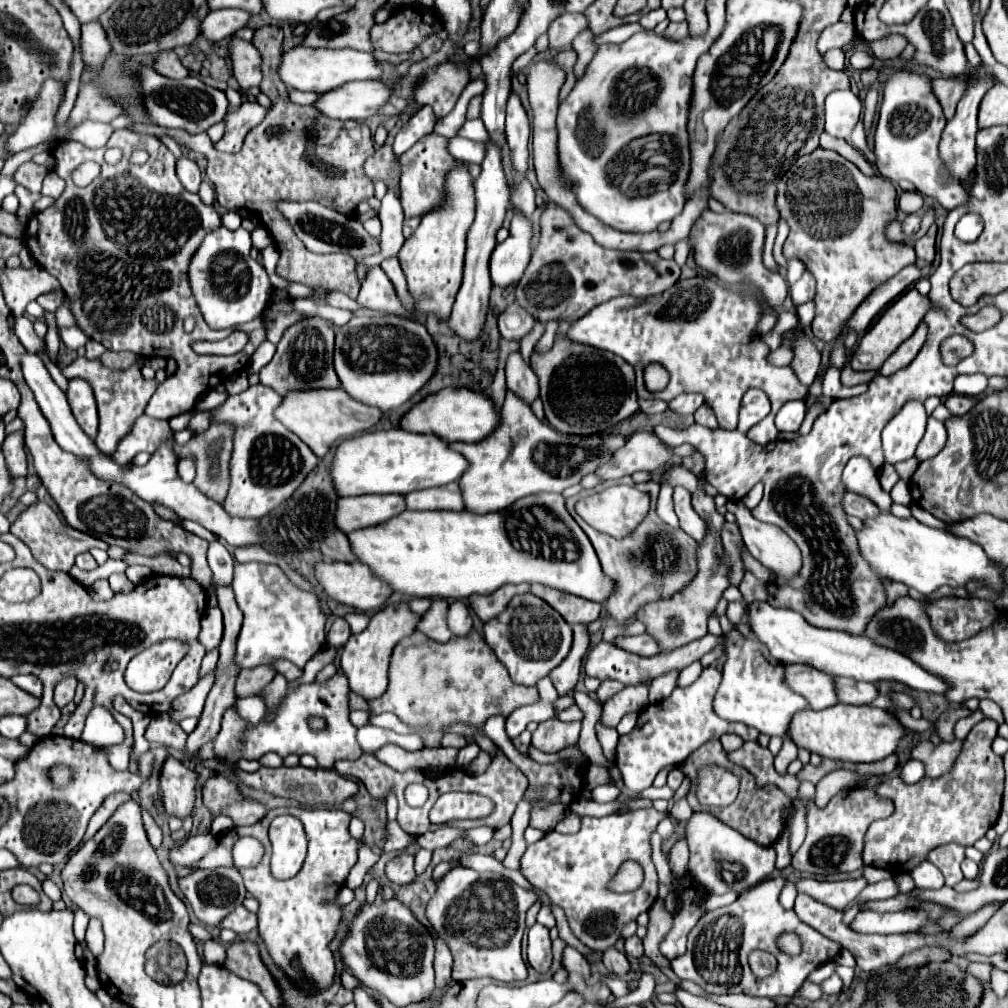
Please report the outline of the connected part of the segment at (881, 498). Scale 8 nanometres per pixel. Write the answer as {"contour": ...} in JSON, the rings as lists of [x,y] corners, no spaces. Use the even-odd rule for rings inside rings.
{"contour":[[[862,456],[852,458],[844,468],[842,480],[850,492],[866,496],[880,508],[880,512],[890,512],[892,498],[890,498],[890,494],[886,494],[882,490],[880,482],[878,482],[878,474],[866,458],[862,458]]]}

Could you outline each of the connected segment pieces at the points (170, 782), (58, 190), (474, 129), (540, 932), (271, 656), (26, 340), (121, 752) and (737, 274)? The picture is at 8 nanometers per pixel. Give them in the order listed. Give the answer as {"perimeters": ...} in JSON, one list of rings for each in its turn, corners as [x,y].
{"perimeters":[[[[168,756],[160,778],[162,802],[168,816],[178,816],[180,820],[192,816],[194,802],[196,802],[196,788],[198,788],[196,782],[198,782],[198,774],[190,772],[188,776],[188,768],[178,760],[170,762],[170,756]]],[[[48,172],[48,176],[44,178],[44,186],[42,186],[42,194],[50,196],[50,198],[58,198],[64,190],[66,182],[62,178],[58,178],[54,172]]],[[[480,118],[466,120],[464,126],[458,130],[458,136],[474,140],[474,142],[484,142],[488,138],[488,134],[484,134],[484,124],[480,122]]],[[[534,924],[528,932],[528,962],[534,970],[546,972],[552,966],[552,940],[548,928]]],[[[236,562],[232,590],[238,608],[244,614],[234,654],[234,662],[240,670],[272,664],[280,658],[304,668],[304,664],[326,646],[326,616],[322,614],[316,596],[298,590],[278,566]]],[[[16,316],[14,318],[14,332],[18,336],[18,340],[22,342],[22,346],[34,354],[38,354],[38,350],[46,352],[46,344],[42,344],[32,328],[32,322],[26,316]]],[[[128,738],[120,746],[112,746],[112,748],[106,748],[106,750],[108,750],[110,766],[114,770],[128,770],[128,766],[130,766],[130,750],[132,750],[132,738]]],[[[704,210],[700,220],[696,220],[696,224],[692,226],[690,244],[692,244],[698,266],[716,274],[720,280],[734,282],[734,284],[748,282],[756,286],[770,306],[778,306],[784,302],[788,294],[788,284],[782,276],[770,272],[762,264],[764,226],[756,218],[746,216],[746,214],[734,214],[734,212],[714,214],[712,210]]]]}

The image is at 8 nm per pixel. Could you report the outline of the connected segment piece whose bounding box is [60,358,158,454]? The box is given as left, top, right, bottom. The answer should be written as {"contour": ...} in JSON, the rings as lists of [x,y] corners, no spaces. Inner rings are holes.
{"contour":[[[76,358],[74,362],[70,362],[68,366],[64,366],[60,370],[66,378],[84,378],[92,384],[92,390],[94,390],[94,396],[98,402],[98,416],[100,416],[96,446],[106,454],[114,454],[120,438],[124,438],[124,434],[128,434],[130,428],[134,426],[136,418],[140,418],[144,414],[144,408],[146,408],[148,400],[152,398],[152,394],[156,392],[158,382],[144,380],[136,366],[132,366],[126,372],[112,372],[112,370],[104,368],[100,362],[88,360],[88,358]]]}

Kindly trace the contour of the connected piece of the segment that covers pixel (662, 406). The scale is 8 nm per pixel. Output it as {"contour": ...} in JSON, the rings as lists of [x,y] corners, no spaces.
{"contour":[[[640,400],[640,410],[644,414],[662,414],[667,408],[668,403],[662,400]]]}

